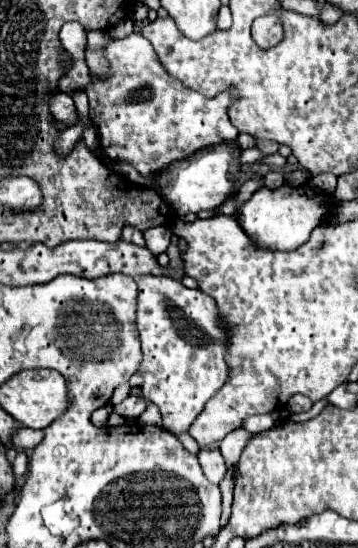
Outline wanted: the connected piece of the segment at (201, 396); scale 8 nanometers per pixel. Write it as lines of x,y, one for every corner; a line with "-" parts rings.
144,275
138,291
136,327
144,353
140,365
144,377
142,395
160,407
162,427
174,435
182,435
188,433
206,401
228,377
228,365
224,361
228,333
218,323
214,299
204,293
192,293
166,275

